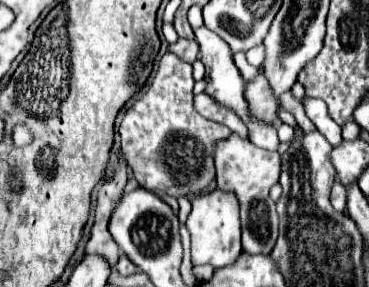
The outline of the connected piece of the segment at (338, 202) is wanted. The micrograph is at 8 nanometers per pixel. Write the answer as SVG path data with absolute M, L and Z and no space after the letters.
M335 182L333 184L333 190L331 190L331 206L337 212L343 212L345 210L345 188L343 188L341 182Z

